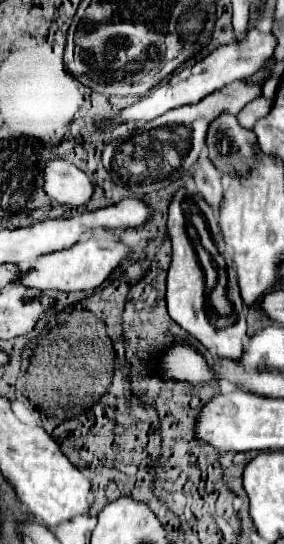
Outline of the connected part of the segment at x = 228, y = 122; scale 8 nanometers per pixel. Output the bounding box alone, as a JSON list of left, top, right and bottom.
[207,115,257,173]

